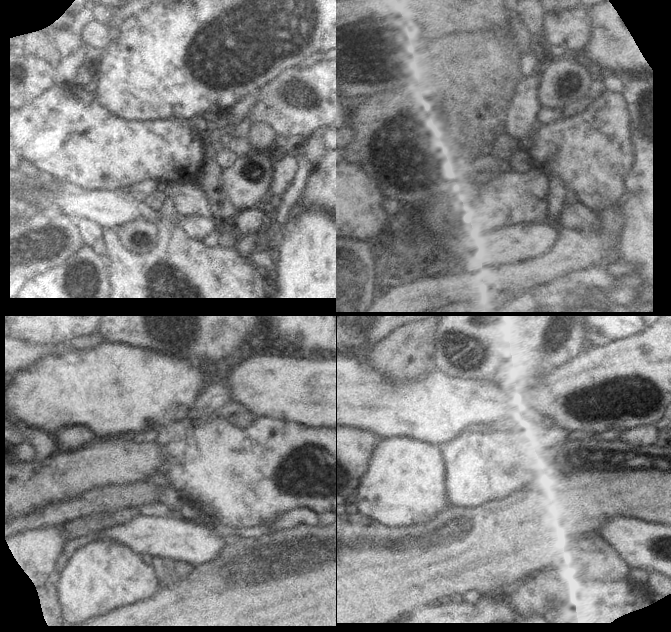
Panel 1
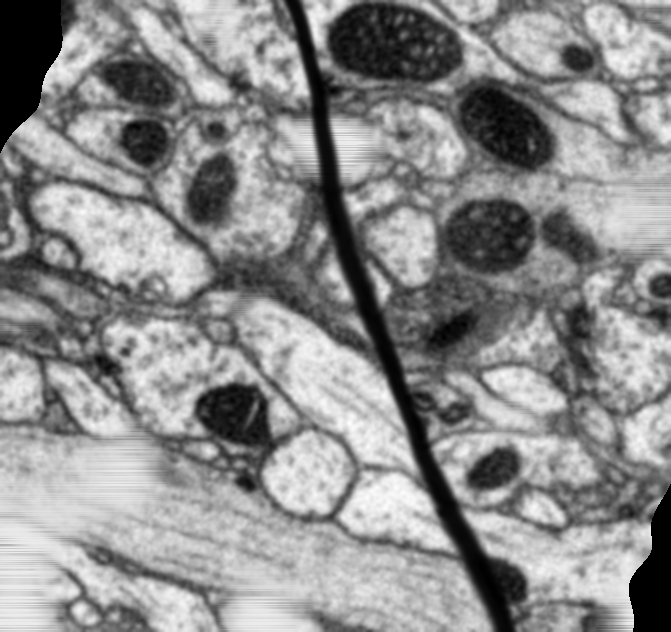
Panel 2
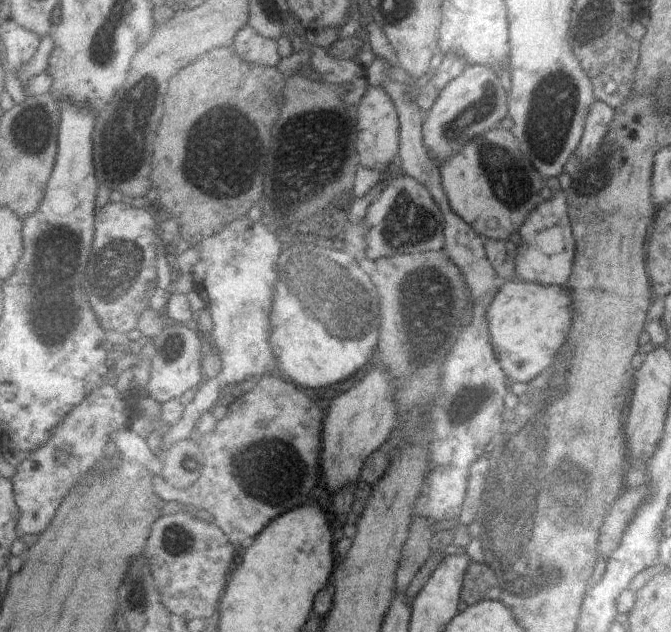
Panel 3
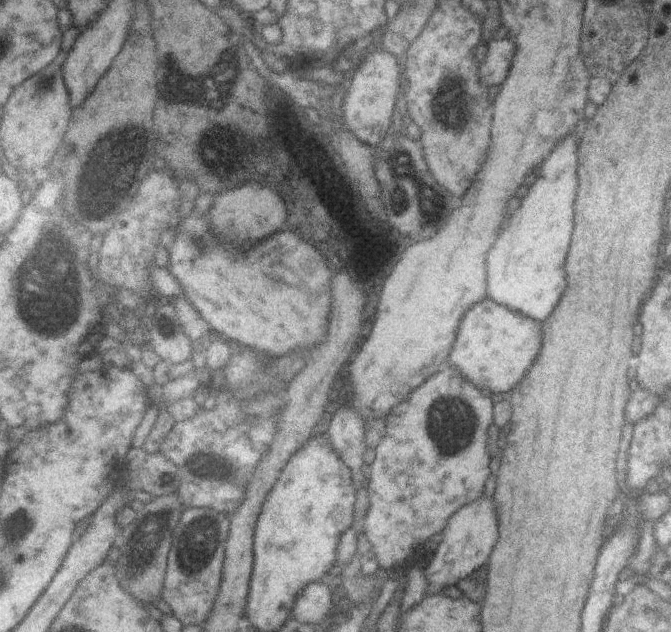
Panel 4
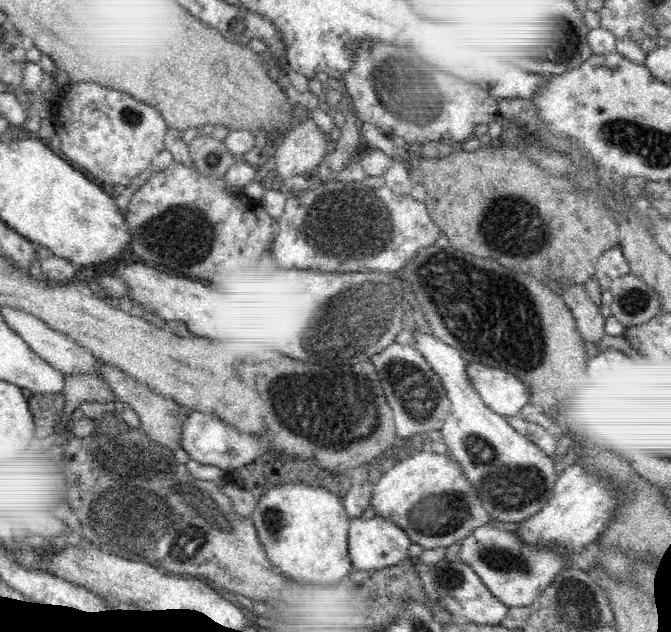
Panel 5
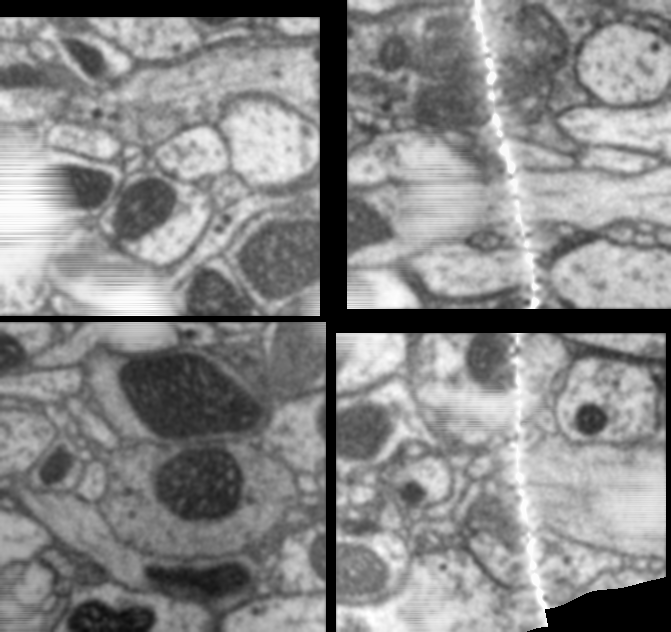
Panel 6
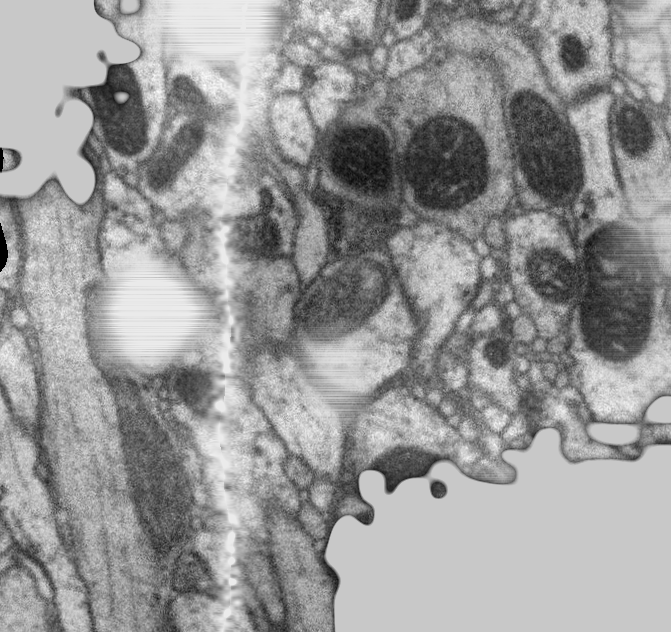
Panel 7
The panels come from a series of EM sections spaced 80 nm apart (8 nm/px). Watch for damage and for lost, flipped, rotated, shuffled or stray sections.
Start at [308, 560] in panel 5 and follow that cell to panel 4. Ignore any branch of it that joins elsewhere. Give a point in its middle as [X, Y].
[496, 347]

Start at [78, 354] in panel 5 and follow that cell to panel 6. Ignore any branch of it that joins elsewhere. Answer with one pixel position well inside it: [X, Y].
[618, 158]

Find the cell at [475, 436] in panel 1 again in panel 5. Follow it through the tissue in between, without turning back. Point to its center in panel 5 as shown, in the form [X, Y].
[373, 545]

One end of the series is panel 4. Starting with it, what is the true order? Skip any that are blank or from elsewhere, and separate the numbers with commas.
4, 2, 1, 7, 3, 6, 5

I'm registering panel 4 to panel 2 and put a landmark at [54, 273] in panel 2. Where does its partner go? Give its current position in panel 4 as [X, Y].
[334, 608]

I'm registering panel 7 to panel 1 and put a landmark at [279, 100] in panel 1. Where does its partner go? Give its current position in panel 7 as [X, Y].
[550, 293]

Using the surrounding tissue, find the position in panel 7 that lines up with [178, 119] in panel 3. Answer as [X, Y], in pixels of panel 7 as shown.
[491, 129]

